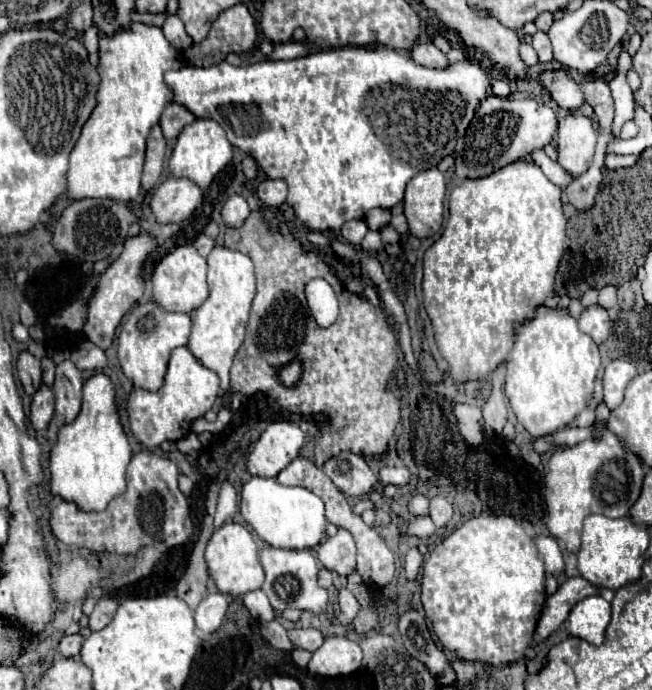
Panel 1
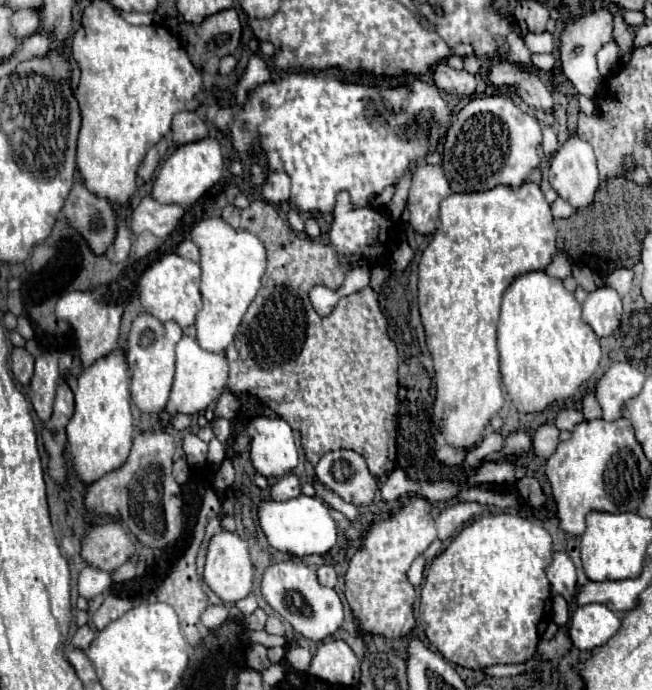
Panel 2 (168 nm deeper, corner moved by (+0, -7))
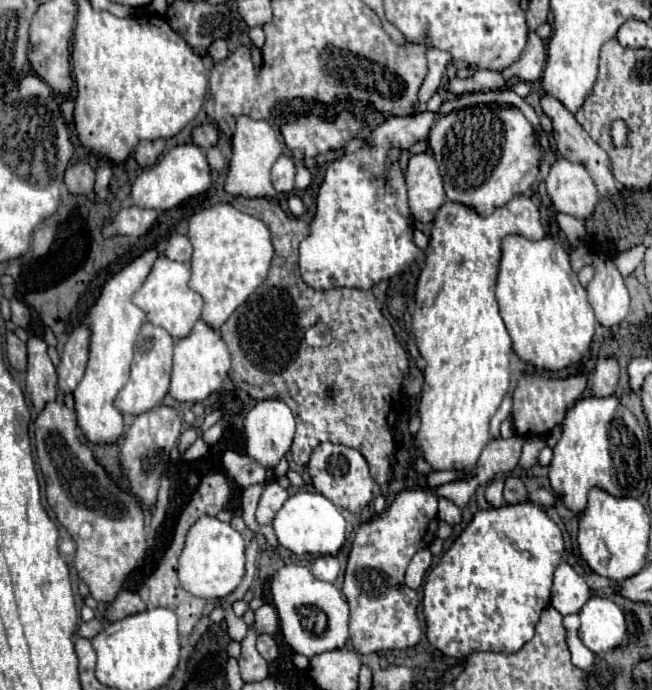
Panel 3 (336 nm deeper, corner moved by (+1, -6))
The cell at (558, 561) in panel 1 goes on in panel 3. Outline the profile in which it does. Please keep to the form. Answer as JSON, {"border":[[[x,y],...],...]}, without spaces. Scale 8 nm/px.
{"border":[[[561,563],[553,579],[551,605],[561,615],[571,615],[571,613],[579,613],[579,609],[589,601],[589,597],[591,597],[591,589],[583,581],[583,577],[577,575],[571,565]]]}

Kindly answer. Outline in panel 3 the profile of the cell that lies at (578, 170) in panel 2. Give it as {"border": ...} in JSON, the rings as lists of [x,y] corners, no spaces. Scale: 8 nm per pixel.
{"border":[[[559,157],[551,165],[545,183],[557,213],[587,219],[599,203],[597,187],[583,163],[571,163],[565,157]]]}

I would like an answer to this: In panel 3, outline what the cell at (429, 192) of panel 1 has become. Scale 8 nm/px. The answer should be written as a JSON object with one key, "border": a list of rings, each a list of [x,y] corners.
{"border":[[[417,153],[407,163],[407,195],[409,209],[417,221],[433,221],[437,209],[445,203],[443,179],[431,153]]]}

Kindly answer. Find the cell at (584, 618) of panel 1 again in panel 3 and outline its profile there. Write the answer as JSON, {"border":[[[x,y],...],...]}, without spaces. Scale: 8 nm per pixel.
{"border":[[[591,597],[579,611],[579,639],[593,653],[607,653],[627,637],[627,623],[621,607],[607,597]]]}

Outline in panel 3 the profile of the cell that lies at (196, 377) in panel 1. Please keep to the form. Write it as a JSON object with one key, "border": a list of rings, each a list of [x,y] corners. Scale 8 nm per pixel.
{"border":[[[199,319],[193,331],[175,343],[173,369],[171,369],[171,395],[177,401],[205,401],[213,391],[221,389],[229,373],[229,349],[219,331],[211,329],[203,319]]]}

